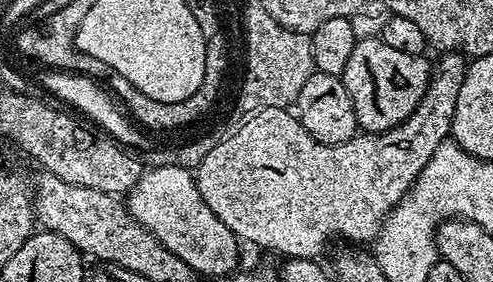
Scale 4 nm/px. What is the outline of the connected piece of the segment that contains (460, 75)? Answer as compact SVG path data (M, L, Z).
M447 52L442 55L443 58L438 63L434 63L431 72L431 82L427 85L425 96L421 96L421 104L417 104L417 108L401 125L393 127L391 130L382 130L380 134L368 134L359 132L355 137L347 142L333 143L327 145L319 143L313 136L306 131L299 121L298 117L290 109L282 106L274 106L273 108L265 108L257 110L254 114L246 117L238 126L228 133L211 152L209 156L205 156L205 160L201 160L201 164L194 171L195 182L199 186L201 196L205 200L205 204L209 204L209 208L213 208L213 216L217 216L221 220L221 224L225 224L225 228L229 228L235 233L235 237L244 243L252 242L255 246L260 246L263 250L276 250L277 253L283 254L286 259L290 258L309 258L318 259L319 249L336 234L339 240L346 240L351 244L367 244L378 234L380 226L383 225L383 219L387 213L396 206L400 199L407 194L407 191L415 185L415 181L419 179L421 168L425 168L425 164L429 162L433 156L433 152L443 142L451 138L451 125L453 124L453 116L457 112L457 96L461 93L461 82L465 80L465 74L469 65L468 59L459 52Z

